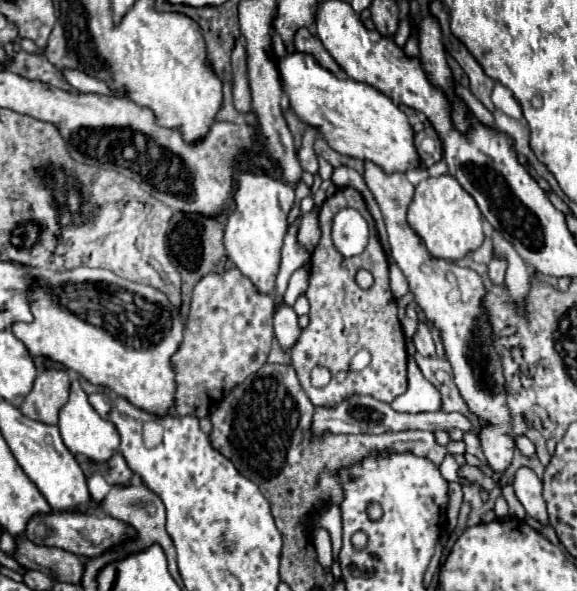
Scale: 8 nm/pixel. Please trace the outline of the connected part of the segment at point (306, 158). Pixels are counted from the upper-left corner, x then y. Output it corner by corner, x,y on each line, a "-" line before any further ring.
308,126
308,128
306,128
306,132
304,132
304,138
302,138
302,148
298,150
300,166
302,166
304,170
312,172
312,174
318,170
318,158
316,158
314,150
312,150
312,144
314,144
316,134
318,134
318,130
316,130
316,128
312,128
312,126

